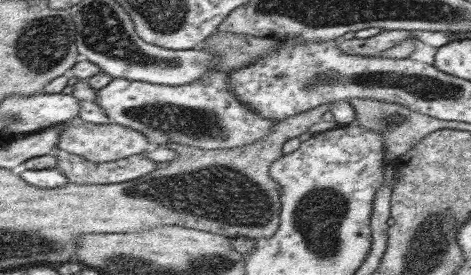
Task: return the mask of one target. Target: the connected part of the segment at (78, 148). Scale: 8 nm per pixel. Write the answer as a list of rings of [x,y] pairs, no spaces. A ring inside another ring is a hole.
[[[83,122],[80,126],[61,126],[58,133],[57,148],[90,162],[103,163],[132,157],[151,147],[150,140],[141,132],[114,124],[92,124]]]

